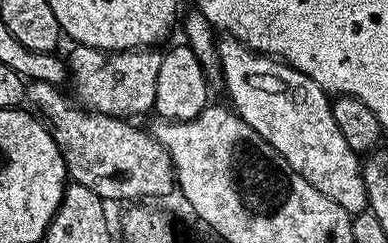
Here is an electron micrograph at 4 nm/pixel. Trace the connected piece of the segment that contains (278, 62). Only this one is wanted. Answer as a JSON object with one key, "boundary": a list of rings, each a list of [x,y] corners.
{"boundary":[[[219,39],[217,48],[221,83],[226,86],[229,103],[239,118],[248,122],[304,182],[312,182],[324,198],[332,198],[336,206],[351,214],[367,211],[368,194],[360,156],[344,142],[344,134],[340,134],[340,126],[336,126],[336,118],[332,118],[332,100],[328,93],[312,82],[308,74],[296,70],[285,60],[253,51],[236,39]]]}

